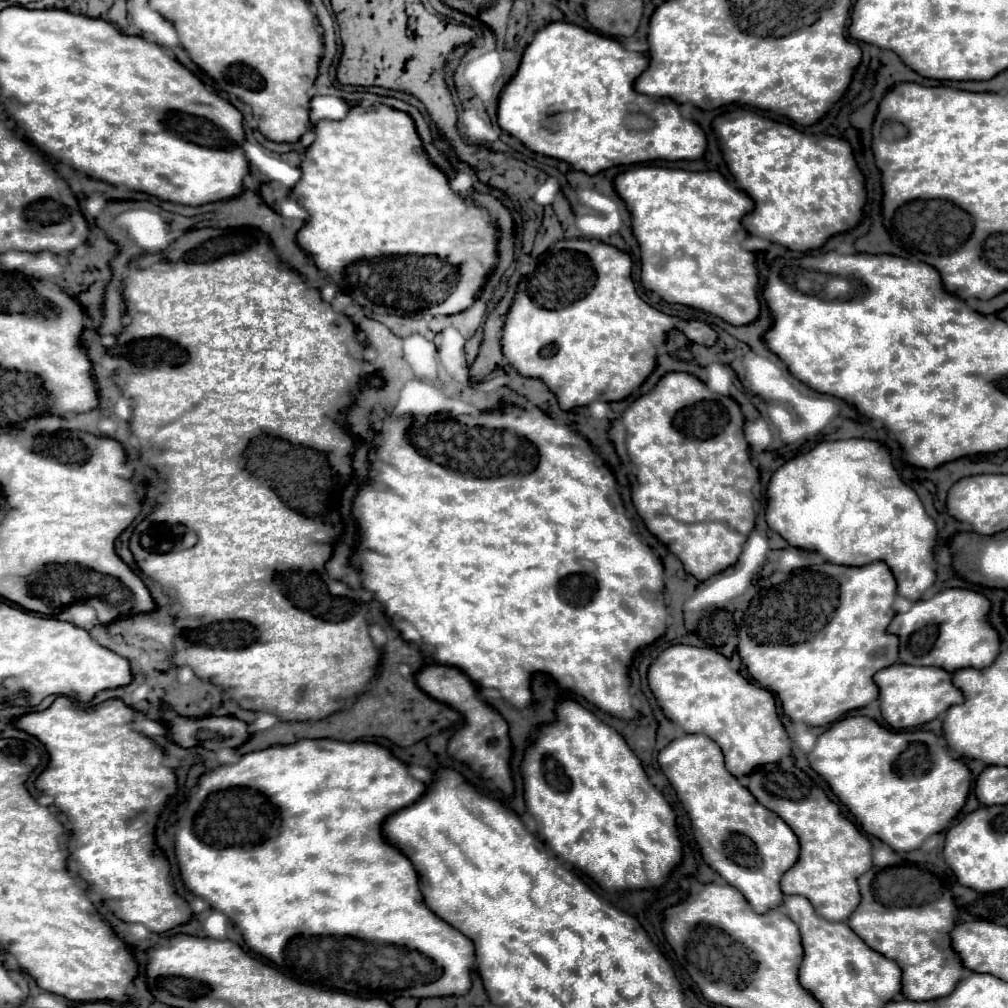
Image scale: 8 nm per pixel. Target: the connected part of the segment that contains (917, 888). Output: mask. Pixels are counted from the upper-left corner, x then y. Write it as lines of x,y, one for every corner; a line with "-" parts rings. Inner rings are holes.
891,866
867,870
857,878
857,884
861,902
847,918
847,926
871,950
899,964
901,994
915,1002
951,994
965,968
949,946
949,932
957,916
953,894
941,878
917,866

